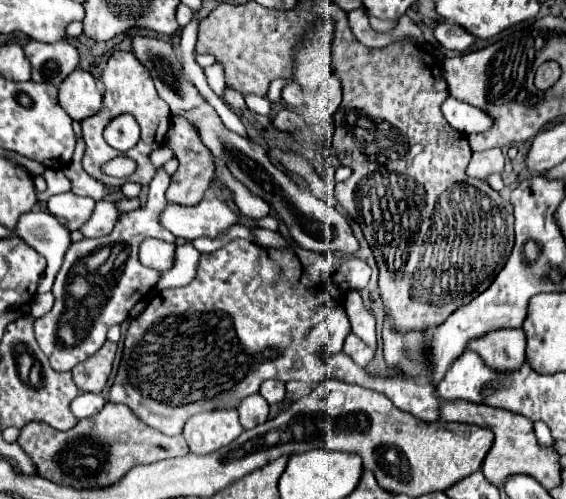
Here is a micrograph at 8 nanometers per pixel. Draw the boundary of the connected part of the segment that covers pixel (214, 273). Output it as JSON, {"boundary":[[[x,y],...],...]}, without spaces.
{"boundary":[[[237,238],[232,240],[226,246],[222,247],[212,254],[202,254],[202,260],[198,264],[198,274],[196,278],[184,286],[184,288],[170,288],[164,290],[160,294],[156,294],[150,304],[146,306],[146,310],[134,318],[130,322],[130,328],[126,332],[126,340],[124,340],[124,352],[122,352],[122,360],[120,360],[120,368],[118,374],[114,378],[114,384],[110,388],[110,402],[116,404],[126,404],[144,424],[148,424],[150,428],[166,434],[166,436],[178,436],[182,434],[184,422],[196,414],[196,412],[204,412],[204,410],[222,410],[222,408],[238,408],[240,402],[246,396],[252,396],[258,392],[260,384],[264,382],[264,378],[278,378],[282,382],[288,380],[310,380],[308,372],[300,372],[302,368],[302,360],[298,358],[298,350],[300,344],[304,342],[304,334],[314,326],[314,318],[316,318],[316,308],[322,306],[322,302],[318,300],[318,292],[326,286],[326,284],[336,284],[336,306],[342,304],[342,298],[348,290],[362,290],[366,288],[368,280],[370,280],[370,268],[362,258],[348,258],[344,254],[316,254],[310,252],[306,248],[300,248],[292,238],[284,238],[286,240],[286,248],[264,248],[258,246],[254,242],[246,239]]]}

